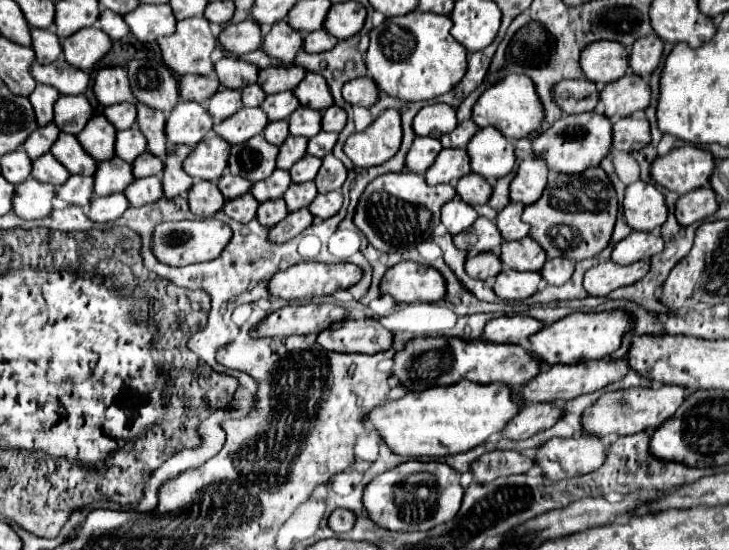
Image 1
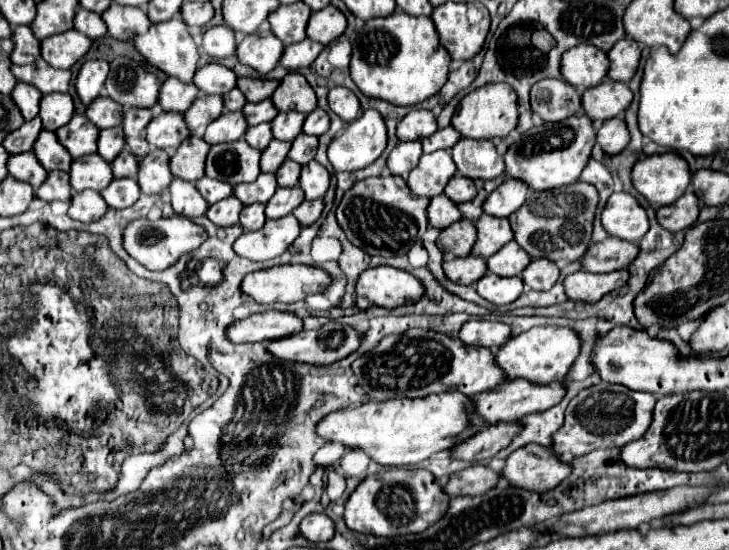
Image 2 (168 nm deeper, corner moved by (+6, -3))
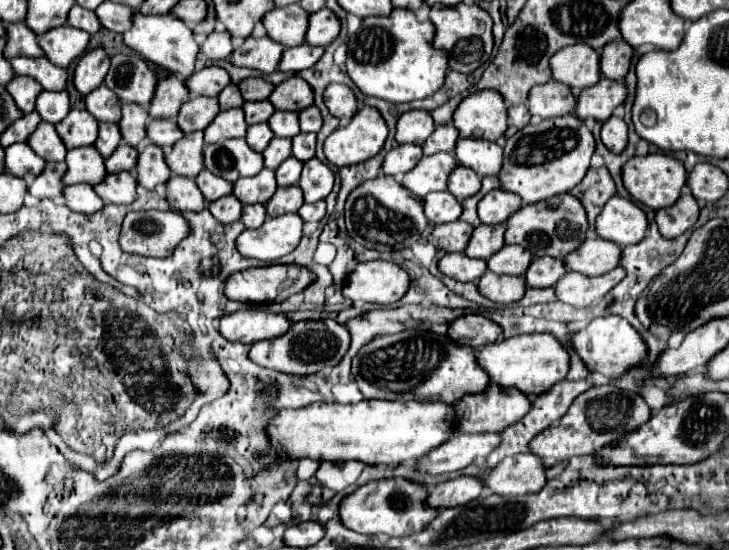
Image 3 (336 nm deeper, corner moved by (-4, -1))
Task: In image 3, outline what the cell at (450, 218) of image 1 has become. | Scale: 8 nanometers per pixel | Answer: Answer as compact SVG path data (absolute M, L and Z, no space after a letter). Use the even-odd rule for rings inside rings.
M434 192L424 198L424 214L430 224L454 222L462 216L462 204L450 192Z

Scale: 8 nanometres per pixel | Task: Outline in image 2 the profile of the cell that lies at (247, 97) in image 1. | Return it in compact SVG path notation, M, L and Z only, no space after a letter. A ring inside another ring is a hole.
M232 88L222 98L224 98L224 110L240 110L246 104L246 100L238 88Z

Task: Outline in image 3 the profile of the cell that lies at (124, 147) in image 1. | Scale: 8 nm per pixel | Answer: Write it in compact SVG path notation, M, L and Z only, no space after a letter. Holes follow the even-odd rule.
M102 122L100 124L100 134L98 134L98 140L94 142L94 146L98 148L98 152L104 156L104 158L110 158L110 154L118 148L122 140L122 134L118 130L118 124L110 124L110 122Z

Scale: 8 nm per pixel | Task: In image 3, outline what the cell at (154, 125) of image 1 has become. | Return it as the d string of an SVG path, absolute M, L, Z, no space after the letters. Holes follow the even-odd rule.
M122 104L122 120L120 120L120 132L124 142L130 146L138 146L146 138L146 126L148 126L150 114L144 106L134 104Z

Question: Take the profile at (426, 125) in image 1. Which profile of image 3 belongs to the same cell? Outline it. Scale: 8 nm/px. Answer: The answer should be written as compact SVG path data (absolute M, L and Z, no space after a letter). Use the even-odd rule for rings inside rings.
M410 110L398 118L396 142L398 144L406 144L406 142L422 144L432 134L434 128L436 128L436 124L430 118L430 112Z

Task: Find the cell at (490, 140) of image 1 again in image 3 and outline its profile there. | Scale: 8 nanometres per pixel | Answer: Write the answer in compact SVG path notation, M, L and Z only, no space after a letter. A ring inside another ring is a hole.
M460 138L456 142L456 158L462 166L472 168L478 176L496 176L502 170L502 148L490 140Z

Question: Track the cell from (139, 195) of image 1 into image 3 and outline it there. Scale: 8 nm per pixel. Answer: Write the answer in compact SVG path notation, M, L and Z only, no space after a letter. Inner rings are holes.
M132 172L108 174L94 190L106 204L132 204L138 198L138 180Z

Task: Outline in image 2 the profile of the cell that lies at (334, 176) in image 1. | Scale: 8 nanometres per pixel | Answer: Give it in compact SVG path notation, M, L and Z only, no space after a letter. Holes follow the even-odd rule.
M310 160L308 164L302 166L298 184L304 190L306 200L316 200L326 194L328 184L330 184L330 174L322 164L318 164L316 160Z

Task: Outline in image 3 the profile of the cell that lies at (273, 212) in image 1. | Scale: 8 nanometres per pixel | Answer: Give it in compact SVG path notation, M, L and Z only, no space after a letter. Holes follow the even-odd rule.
M248 204L242 210L242 222L246 228L258 228L266 220L266 206L264 204Z

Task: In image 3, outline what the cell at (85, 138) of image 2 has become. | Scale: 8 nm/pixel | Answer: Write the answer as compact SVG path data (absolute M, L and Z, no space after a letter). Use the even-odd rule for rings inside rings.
M70 110L70 114L56 124L56 132L70 150L92 146L94 138L98 138L98 122L88 110Z

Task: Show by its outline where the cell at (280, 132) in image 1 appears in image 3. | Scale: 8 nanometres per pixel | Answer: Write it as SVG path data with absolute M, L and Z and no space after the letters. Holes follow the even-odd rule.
M258 124L258 126L248 128L246 142L250 144L252 150L264 152L264 148L270 144L270 140L272 140L272 130L270 130L268 124Z

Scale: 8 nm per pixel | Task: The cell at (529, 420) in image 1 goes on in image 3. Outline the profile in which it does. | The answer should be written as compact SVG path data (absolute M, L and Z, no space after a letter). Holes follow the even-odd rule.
M456 430L448 442L432 450L424 460L418 460L416 466L420 472L444 474L462 470L474 462L478 456L488 456L494 446L498 446L500 434L462 434Z

